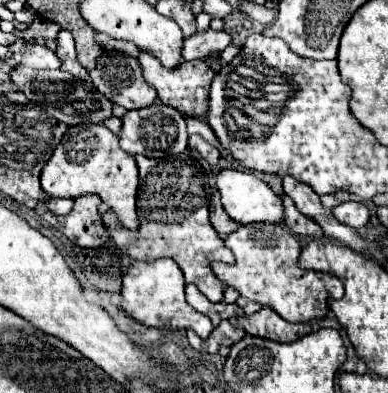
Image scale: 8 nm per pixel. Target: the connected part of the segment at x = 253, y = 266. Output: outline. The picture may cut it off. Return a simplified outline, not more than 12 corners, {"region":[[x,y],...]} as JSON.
{"region":[[241,224],[215,276],[287,322],[327,314],[339,280],[303,270],[283,224]]}

